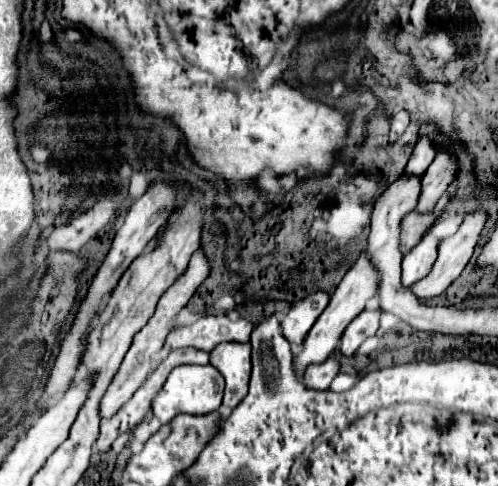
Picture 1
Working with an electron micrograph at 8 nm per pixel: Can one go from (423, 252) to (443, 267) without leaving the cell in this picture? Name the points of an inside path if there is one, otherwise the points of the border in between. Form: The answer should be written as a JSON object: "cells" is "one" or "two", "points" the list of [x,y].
{"cells":"two","points":[[409,288],[415,281],[421,280],[421,277],[430,273],[437,258],[440,240]]}

